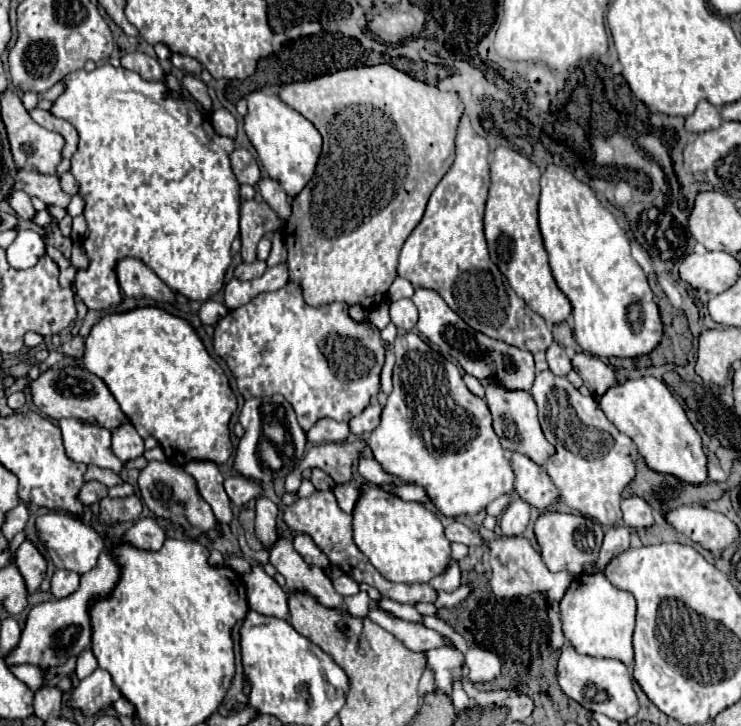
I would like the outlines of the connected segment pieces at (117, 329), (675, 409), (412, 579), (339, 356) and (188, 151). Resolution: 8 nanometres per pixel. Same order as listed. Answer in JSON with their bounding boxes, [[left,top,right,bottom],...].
[[84,307,236,465],[598,377,708,485],[352,485,452,585],[214,283,384,431],[50,63,240,311]]

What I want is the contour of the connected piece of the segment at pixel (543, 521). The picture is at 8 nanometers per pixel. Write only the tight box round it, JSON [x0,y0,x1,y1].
[534,511,604,577]

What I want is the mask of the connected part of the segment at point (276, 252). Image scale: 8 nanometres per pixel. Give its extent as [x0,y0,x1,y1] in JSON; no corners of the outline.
[266,233,286,267]

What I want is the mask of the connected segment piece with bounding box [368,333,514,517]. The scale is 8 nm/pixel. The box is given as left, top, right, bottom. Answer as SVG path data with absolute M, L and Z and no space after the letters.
M406 333L394 339L394 355L396 355L396 365L394 365L394 391L388 395L388 403L382 411L382 421L380 425L370 433L368 437L368 447L372 449L374 459L380 463L384 473L396 475L396 479L408 483L408 485L420 485L426 489L426 495L432 499L434 507L438 509L440 515L444 517L458 517L458 515L478 515L490 501L494 501L496 497L504 495L504 493L512 493L514 489L514 471L510 465L510 459L506 459L506 451L500 445L500 439L496 439L496 433L492 429L492 415L488 411L488 405L484 399L472 395L468 391L468 387L462 381L462 375L458 371L458 367L450 361L446 361L438 351L430 349L430 345L426 345L416 333Z

